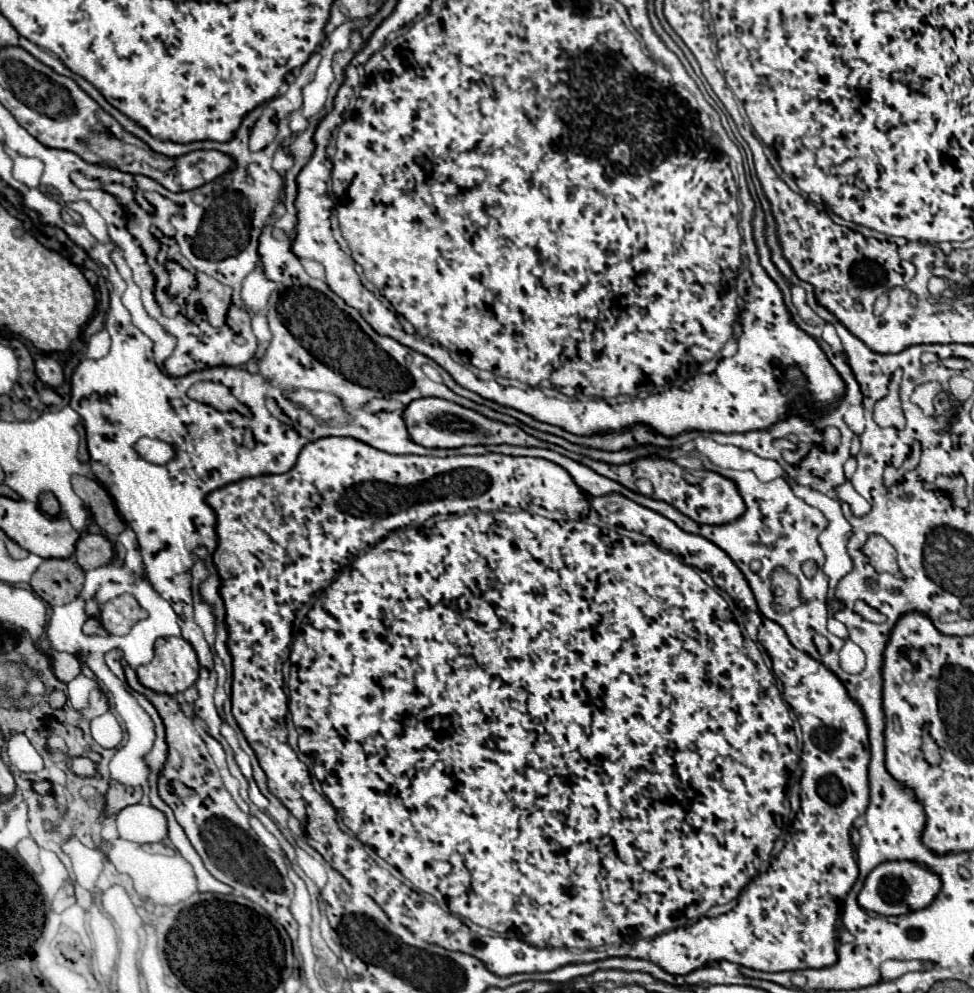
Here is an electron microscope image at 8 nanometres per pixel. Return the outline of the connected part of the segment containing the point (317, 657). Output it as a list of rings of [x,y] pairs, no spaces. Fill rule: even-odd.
[[[319,438],[319,440],[315,440],[315,442],[309,442],[309,444],[305,444],[305,448],[303,448],[303,450],[301,450],[301,454],[299,454],[299,458],[297,458],[297,462],[295,462],[295,466],[293,466],[293,468],[291,468],[291,470],[289,470],[289,472],[285,472],[285,474],[265,474],[265,476],[255,476],[255,478],[243,478],[243,480],[239,480],[239,482],[233,482],[233,484],[227,484],[227,486],[223,486],[223,488],[219,488],[219,490],[215,490],[215,492],[211,492],[211,494],[209,494],[209,496],[207,496],[207,502],[209,502],[209,506],[211,506],[211,508],[213,508],[213,510],[215,510],[215,514],[217,514],[217,536],[219,536],[219,546],[217,546],[217,550],[215,550],[215,554],[213,554],[213,560],[215,560],[215,566],[217,566],[217,570],[219,570],[219,576],[221,576],[221,578],[223,578],[223,580],[225,580],[225,584],[223,584],[223,588],[221,588],[221,596],[223,596],[223,602],[225,602],[225,610],[227,610],[227,618],[225,618],[225,620],[227,620],[227,628],[229,628],[229,652],[231,652],[231,656],[233,656],[233,692],[231,692],[231,700],[233,700],[233,716],[235,716],[235,720],[237,720],[237,724],[239,724],[239,728],[241,728],[241,730],[243,730],[243,734],[245,734],[245,738],[247,738],[247,742],[249,742],[249,746],[251,746],[251,748],[253,748],[253,752],[255,752],[255,756],[257,756],[257,760],[259,760],[259,766],[261,766],[261,768],[263,768],[263,772],[265,772],[265,774],[267,774],[267,782],[269,782],[269,790],[271,790],[271,794],[273,794],[273,796],[275,796],[275,798],[279,798],[279,800],[281,800],[281,802],[283,802],[283,804],[285,804],[285,806],[287,806],[287,810],[289,810],[289,812],[291,812],[291,814],[293,814],[293,816],[295,816],[295,818],[305,818],[305,838],[307,838],[307,844],[309,844],[309,846],[311,846],[311,848],[313,848],[313,850],[317,850],[317,852],[319,852],[319,854],[321,854],[321,856],[323,856],[323,858],[325,858],[325,860],[327,860],[327,862],[329,862],[329,864],[331,864],[331,866],[333,866],[333,868],[335,868],[335,870],[337,870],[337,872],[341,872],[341,874],[343,874],[343,876],[345,876],[345,878],[347,878],[347,880],[349,880],[349,884],[351,884],[351,886],[353,886],[353,888],[357,888],[357,890],[361,890],[361,892],[367,892],[367,894],[369,894],[369,896],[371,896],[371,898],[373,898],[373,900],[375,900],[375,902],[377,902],[377,904],[379,904],[379,906],[381,906],[381,910],[383,910],[383,911],[384,911],[384,912],[385,912],[385,913],[386,913],[386,914],[387,914],[387,916],[389,916],[389,918],[391,918],[391,922],[397,922],[397,924],[403,924],[403,926],[405,926],[405,928],[409,928],[409,930],[411,930],[411,932],[413,932],[413,934],[415,934],[415,938],[419,938],[419,940],[423,940],[423,942],[431,942],[431,944],[437,944],[437,946],[441,946],[441,948],[447,948],[447,950],[459,950],[459,952],[467,952],[467,954],[471,954],[471,956],[475,956],[475,958],[479,958],[479,960],[481,960],[481,962],[483,962],[483,964],[485,964],[485,966],[487,966],[487,968],[489,968],[489,970],[491,970],[491,972],[493,972],[493,974],[497,974],[497,976],[511,976],[511,974],[519,974],[519,972],[551,972],[551,970],[557,970],[557,968],[561,968],[561,966],[567,966],[567,964],[587,964],[587,962],[595,962],[595,960],[605,960],[605,958],[611,958],[611,956],[631,956],[631,958],[643,958],[643,960],[651,960],[651,962],[653,962],[653,964],[657,964],[657,966],[661,966],[661,968],[663,968],[663,970],[667,970],[667,972],[669,972],[669,974],[689,974],[689,972],[693,972],[693,970],[697,970],[697,968],[701,968],[701,966],[705,966],[705,964],[707,964],[707,962],[709,962],[709,960],[711,960],[711,962],[721,962],[721,960],[729,960],[729,962],[735,962],[735,964],[739,964],[739,966],[747,966],[747,968],[753,968],[753,970],[765,970],[765,972],[783,972],[783,970],[801,970],[801,968],[827,968],[827,966],[833,966],[833,962],[837,962],[837,946],[839,946],[839,940],[837,940],[837,936],[839,936],[839,932],[837,932],[837,918],[841,918],[841,910],[843,910],[843,902],[845,902],[845,894],[849,894],[849,890],[851,890],[851,886],[853,886],[853,882],[855,882],[855,880],[857,880],[857,858],[855,858],[855,848],[853,848],[853,844],[851,844],[851,836],[849,836],[849,834],[851,834],[851,828],[853,828],[853,822],[855,822],[855,818],[857,818],[857,816],[861,816],[861,814],[863,814],[863,812],[865,812],[865,810],[867,810],[867,804],[869,804],[869,728],[867,728],[867,726],[865,726],[865,716],[863,716],[863,714],[861,714],[861,706],[857,706],[857,702],[853,702],[853,698],[849,698],[849,694],[845,694],[845,686],[841,686],[841,680],[839,680],[839,678],[837,678],[837,676],[835,676],[835,674],[833,674],[833,670],[829,670],[829,668],[825,668],[825,666],[823,666],[823,664],[821,664],[821,662],[819,662],[819,660],[815,660],[815,658],[809,658],[809,654],[801,654],[801,650],[797,650],[797,648],[795,648],[795,646],[793,646],[793,644],[791,644],[791,642],[789,642],[789,638],[787,638],[787,634],[785,634],[785,630],[783,630],[783,628],[781,628],[781,626],[777,626],[777,622],[771,622],[771,620],[767,620],[767,618],[763,618],[763,624],[761,624],[761,628],[759,628],[759,642],[761,642],[761,644],[763,644],[763,646],[765,646],[765,650],[767,650],[767,654],[769,654],[769,658],[771,658],[771,662],[773,662],[773,672],[775,672],[775,676],[777,676],[777,678],[779,678],[779,680],[781,680],[781,684],[783,684],[783,696],[785,696],[785,700],[787,700],[787,702],[789,702],[789,706],[791,706],[791,708],[793,708],[793,712],[795,712],[795,714],[797,714],[797,722],[799,722],[799,726],[801,726],[801,732],[803,732],[803,752],[801,752],[801,768],[803,768],[803,774],[801,774],[801,790],[799,790],[799,794],[801,794],[801,806],[799,806],[799,810],[797,810],[797,812],[796,812],[796,813],[795,813],[795,814],[794,814],[794,815],[793,815],[793,818],[791,818],[791,804],[789,804],[789,788],[791,788],[791,782],[793,782],[793,772],[795,772],[795,770],[797,770],[797,764],[799,764],[799,758],[797,758],[797,750],[793,750],[793,754],[789,754],[789,706],[785,706],[785,704],[783,704],[783,698],[781,698],[781,692],[779,692],[779,690],[777,690],[777,684],[775,684],[775,676],[773,676],[773,672],[771,672],[771,670],[769,670],[769,668],[767,668],[767,666],[765,666],[765,662],[763,662],[763,658],[761,658],[761,652],[759,652],[759,648],[757,648],[757,646],[755,646],[755,642],[753,642],[753,640],[749,640],[749,636],[747,636],[747,632],[745,632],[745,628],[743,628],[743,626],[741,626],[741,624],[739,624],[739,622],[737,622],[737,620],[735,620],[735,616],[733,616],[733,612],[731,612],[731,608],[729,608],[729,604],[727,604],[727,602],[725,602],[725,600],[723,600],[723,598],[721,598],[721,596],[719,596],[719,594],[717,594],[717,592],[715,592],[715,590],[713,590],[713,588],[711,588],[711,586],[707,586],[707,584],[705,584],[705,582],[703,582],[703,580],[701,580],[701,576],[699,576],[699,574],[697,574],[697,570],[703,570],[703,572],[709,572],[709,574],[711,574],[711,576],[713,576],[713,580],[715,580],[715,584],[717,584],[717,586],[719,586],[719,588],[721,588],[721,590],[725,590],[725,592],[727,592],[727,594],[729,594],[729,596],[731,596],[731,598],[733,598],[733,600],[735,600],[735,604],[737,604],[737,606],[739,606],[739,608],[741,608],[741,610],[749,610],[749,608],[757,608],[757,604],[755,604],[755,598],[753,598],[753,592],[751,592],[751,588],[749,588],[749,586],[747,586],[747,584],[725,584],[725,552],[723,552],[723,550],[721,550],[721,548],[719,548],[719,546],[715,546],[715,544],[713,544],[713,542],[709,542],[709,540],[705,540],[705,538],[701,538],[701,536],[695,536],[695,534],[687,534],[687,532],[683,532],[683,530],[681,530],[681,528],[679,528],[679,526],[675,526],[675,524],[673,524],[673,522],[671,522],[671,520],[667,520],[667,518],[665,518],[665,516],[661,516],[661,514],[657,514],[657,512],[653,512],[653,510],[649,510],[649,508],[645,508],[645,506],[641,506],[641,504],[637,504],[637,502],[633,502],[633,500],[629,500],[629,498],[625,498],[625,496],[623,496],[623,494],[617,494],[617,492],[611,492],[611,494],[607,494],[607,496],[599,496],[599,498],[593,498],[593,496],[591,496],[591,494],[587,494],[587,492],[583,492],[583,490],[581,490],[581,488],[579,488],[579,486],[577,486],[577,484],[575,484],[575,480],[573,480],[573,478],[571,478],[571,476],[569,476],[569,472],[567,472],[567,470],[565,470],[565,468],[561,468],[561,466],[557,466],[557,464],[553,464],[553,462],[549,462],[549,460],[541,460],[541,458],[513,458],[513,456],[503,456],[503,454],[493,454],[493,452],[489,452],[489,454],[483,454],[483,456],[447,456],[447,458],[433,458],[433,456],[393,456],[393,454],[387,454],[387,452],[381,452],[381,450],[377,450],[377,448],[373,448],[373,446],[369,446],[369,444],[365,444],[365,442],[361,442],[361,440],[355,440],[355,438]],[[607,500],[613,500],[613,502],[619,502],[619,504],[621,504],[621,512],[617,512],[617,514],[609,514],[609,512],[605,512],[605,510],[603,510],[603,504],[605,504],[605,502],[607,502]],[[505,506],[511,506],[511,508],[517,508],[517,512],[501,512],[501,510],[503,510],[503,508],[505,508]],[[529,506],[543,506],[543,508],[547,508],[547,510],[557,510],[557,512],[563,512],[563,514],[567,514],[567,516],[569,516],[569,520],[549,520],[549,518],[543,518],[543,516],[535,516],[535,514],[529,514],[529,512],[527,512],[527,510],[525,510],[525,508],[529,508]],[[591,510],[595,510],[595,512],[597,512],[597,516],[599,516],[599,518],[601,518],[601,520],[603,520],[603,522],[605,522],[605,526],[595,526],[595,524],[587,524],[587,516],[589,516],[589,512],[591,512]],[[307,604],[309,604],[309,608],[305,608],[305,610],[307,610],[307,614],[305,614],[305,620],[303,620],[303,622],[301,622],[301,628],[299,628],[299,632],[297,632],[297,636],[293,636],[293,628],[295,628],[295,620],[297,620],[297,614],[299,614],[299,612],[301,612],[301,608],[303,608],[303,606],[307,606]],[[289,658],[291,658],[291,662],[293,662],[293,666],[291,666],[291,680],[289,680],[289,700],[287,700],[287,696],[285,696],[285,690],[283,690],[283,672],[281,672],[281,668],[283,668],[283,662],[285,662],[285,660],[289,660]],[[373,666],[389,666],[389,670],[377,670],[377,693],[373,693]],[[717,670],[719,670],[719,672],[721,672],[721,674],[723,674],[723,676],[725,676],[725,686],[723,686],[723,684],[721,684],[721,682],[719,682],[719,680],[717,680]],[[287,702],[289,702],[289,712],[291,712],[291,716],[293,716],[293,722],[295,722],[295,728],[297,728],[297,732],[299,732],[299,748],[301,748],[301,752],[305,752],[305,754],[307,754],[307,756],[309,756],[309,758],[311,758],[311,762],[313,762],[313,774],[315,774],[315,776],[317,776],[317,778],[319,778],[319,782],[321,782],[321,786],[323,786],[323,792],[325,792],[325,796],[327,796],[327,798],[329,798],[329,800],[327,800],[327,798],[325,798],[325,796],[323,796],[323,804],[321,804],[321,802],[319,802],[319,808],[321,808],[321,806],[327,806],[327,808],[325,808],[325,810],[317,810],[317,798],[321,798],[321,794],[317,794],[317,792],[315,792],[315,788],[313,788],[313,782],[311,782],[311,778],[309,778],[309,768],[307,768],[307,766],[305,766],[305,764],[303,764],[303,762],[301,762],[301,760],[299,760],[299,758],[297,758],[297,754],[295,754],[295,752],[293,752],[293,750],[291,750],[291,746],[289,746],[289,744],[287,744]],[[325,802],[331,802],[331,804],[333,804],[333,806],[335,806],[335,810],[337,810],[337,812],[339,812],[339,814],[341,814],[341,818],[343,818],[343,824],[345,824],[345,826],[347,826],[347,828],[349,828],[349,830],[351,830],[351,832],[353,832],[353,834],[355,834],[355,836],[357,836],[357,838],[359,838],[359,842],[357,842],[357,838],[353,838],[353,836],[351,836],[351,834],[347,834],[347,832],[345,832],[345,830],[341,830],[341,826],[339,826],[339,820],[337,820],[337,812],[335,812],[335,810],[333,810],[333,806],[329,806],[329,804],[325,804]],[[775,840],[785,840],[785,846],[783,846],[783,849],[782,849],[782,850],[781,850],[781,852],[779,852],[779,853],[778,853],[778,854],[777,854],[777,855],[776,855],[776,856],[772,856],[772,855],[771,855],[771,852],[773,852],[773,848],[775,848]],[[361,842],[363,842],[363,844],[365,844],[365,846],[369,846],[369,848],[373,848],[373,850],[375,850],[375,854],[376,854],[376,855],[374,855],[374,856],[373,856],[373,855],[370,855],[370,856],[367,856],[367,852],[365,852],[365,850],[363,850],[363,846],[361,846]],[[369,857],[371,857],[371,859],[372,859],[372,860],[373,860],[373,861],[374,861],[374,862],[367,862],[367,858],[369,858]],[[735,896],[739,896],[739,904],[737,904],[737,906],[735,906],[735,908],[733,908],[733,910],[731,910],[731,912],[727,912],[727,914],[723,914],[723,916],[715,916],[715,918],[707,918],[707,916],[705,916],[705,912],[707,912],[707,910],[709,910],[709,908],[711,908],[711,906],[715,906],[715,904],[725,904],[725,902],[729,902],[729,900],[733,900],[733,898],[735,898]],[[473,924],[477,924],[477,926],[483,926],[483,928],[489,928],[489,930],[495,930],[495,931],[494,931],[494,932],[491,932],[491,931],[488,931],[488,929],[487,929],[487,930],[486,930],[486,934],[485,934],[485,933],[484,933],[484,935],[483,935],[483,933],[482,933],[482,936],[479,936],[479,935],[477,935],[477,934],[476,934],[476,933],[475,933],[475,930],[474,930],[474,928],[475,928],[475,927],[474,927],[474,926],[473,926]]]

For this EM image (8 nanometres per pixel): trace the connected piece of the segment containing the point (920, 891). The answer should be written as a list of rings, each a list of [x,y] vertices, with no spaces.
[[[883,862],[867,876],[863,890],[859,894],[859,906],[867,912],[881,916],[899,916],[911,910],[925,908],[941,890],[941,878],[933,874],[925,864],[919,862]]]

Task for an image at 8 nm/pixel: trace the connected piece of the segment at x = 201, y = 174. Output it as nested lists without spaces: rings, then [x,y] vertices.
[[[195,150],[185,156],[179,156],[175,160],[175,166],[167,174],[153,170],[147,162],[129,162],[119,164],[117,168],[131,174],[145,174],[171,192],[187,192],[213,182],[229,170],[235,170],[235,162],[233,158],[217,150]]]

